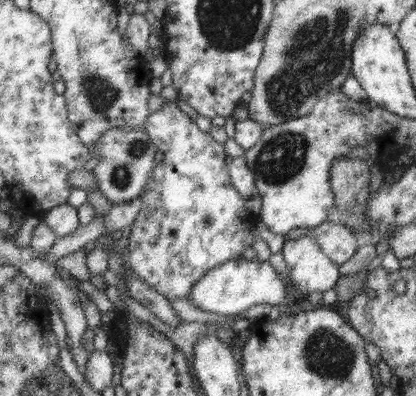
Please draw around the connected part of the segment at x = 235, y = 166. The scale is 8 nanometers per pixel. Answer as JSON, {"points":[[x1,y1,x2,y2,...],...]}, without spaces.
{"points":[[244,155,233,157,233,160,230,160,228,173,232,185,244,198,245,207,257,216,261,210,262,198,256,187,254,172,247,166]]}

